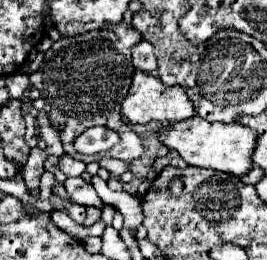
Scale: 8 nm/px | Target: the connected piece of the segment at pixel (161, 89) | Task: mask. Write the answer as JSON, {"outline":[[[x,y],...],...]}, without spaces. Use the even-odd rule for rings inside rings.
{"outline":[[[136,71],[132,77],[132,87],[126,95],[126,99],[122,101],[122,115],[130,121],[130,123],[138,123],[138,125],[148,125],[150,121],[158,121],[158,123],[178,123],[178,121],[186,121],[196,117],[196,107],[190,101],[186,89],[182,89],[180,85],[172,85],[166,87],[158,77],[144,73],[144,71]]]}

